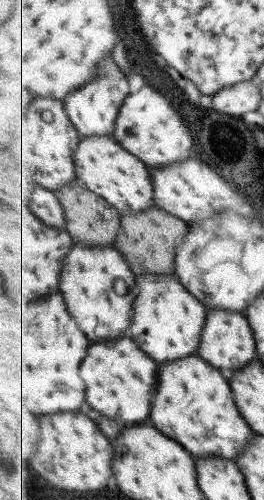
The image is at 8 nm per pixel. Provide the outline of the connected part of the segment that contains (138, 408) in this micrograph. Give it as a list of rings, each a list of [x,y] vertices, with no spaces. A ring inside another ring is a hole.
[[[130,335],[119,343],[91,345],[91,355],[87,355],[87,363],[83,363],[83,379],[87,379],[87,401],[93,405],[93,409],[125,427],[133,427],[151,419],[153,399],[159,383],[157,377],[159,365],[139,349]]]

